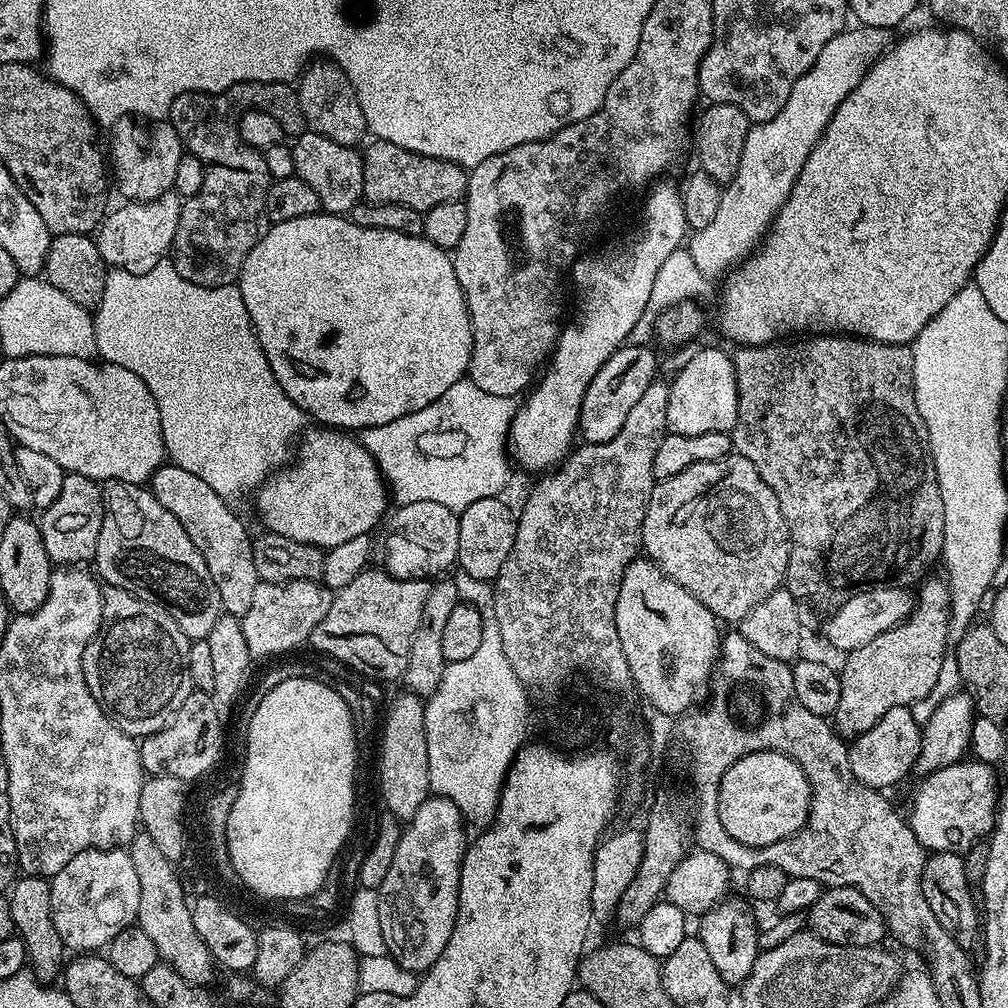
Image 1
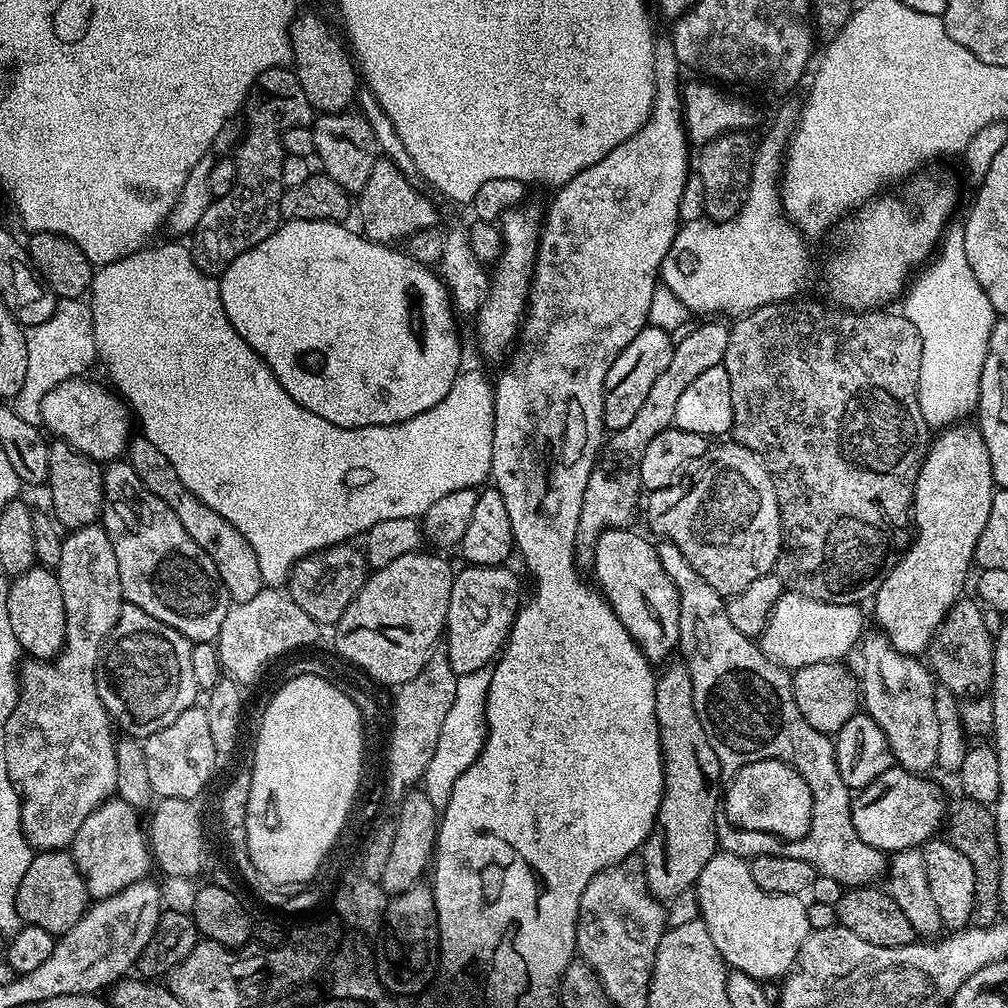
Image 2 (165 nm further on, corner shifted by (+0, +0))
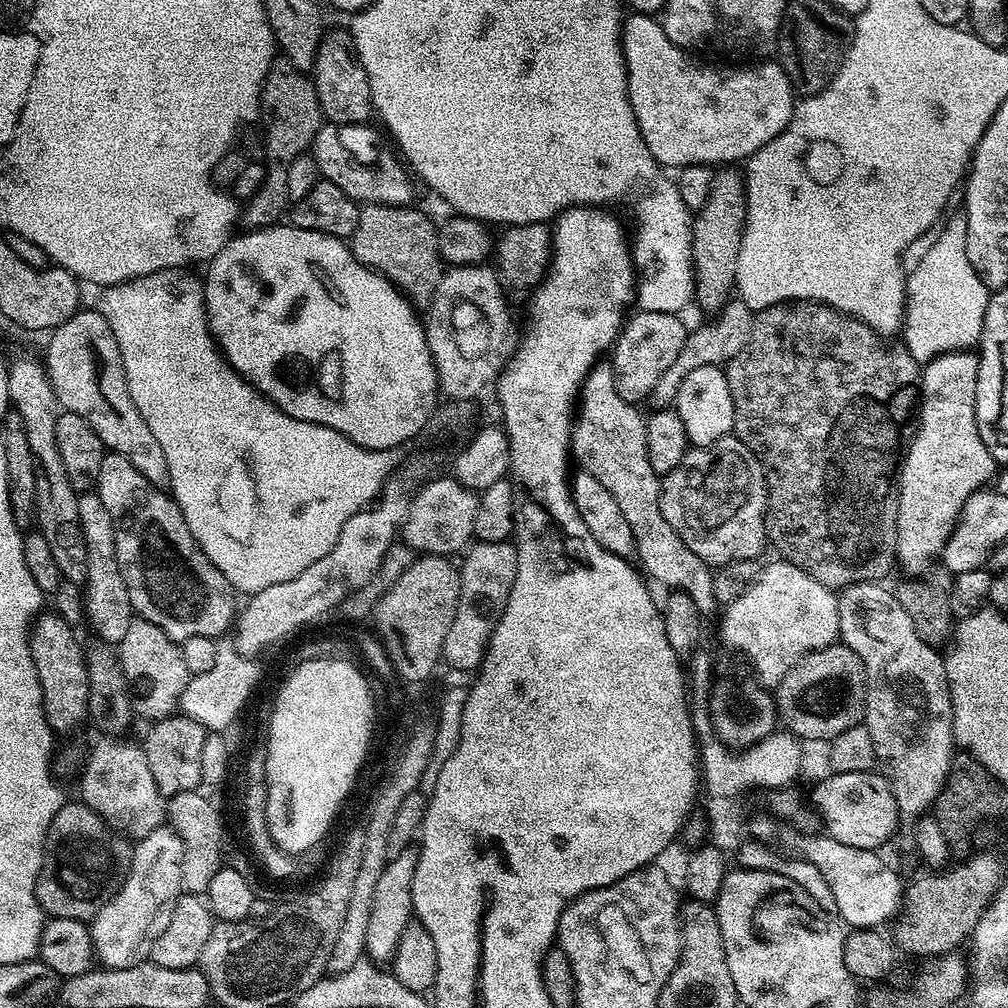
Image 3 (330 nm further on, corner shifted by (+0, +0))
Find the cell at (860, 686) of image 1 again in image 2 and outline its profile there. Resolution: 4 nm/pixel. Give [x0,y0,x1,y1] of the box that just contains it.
[874,426,994,656]

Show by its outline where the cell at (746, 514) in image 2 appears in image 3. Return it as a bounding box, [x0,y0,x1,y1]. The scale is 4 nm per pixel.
[660,434,768,566]

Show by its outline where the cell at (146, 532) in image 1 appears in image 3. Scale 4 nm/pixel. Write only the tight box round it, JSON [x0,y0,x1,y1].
[94,451,238,642]

